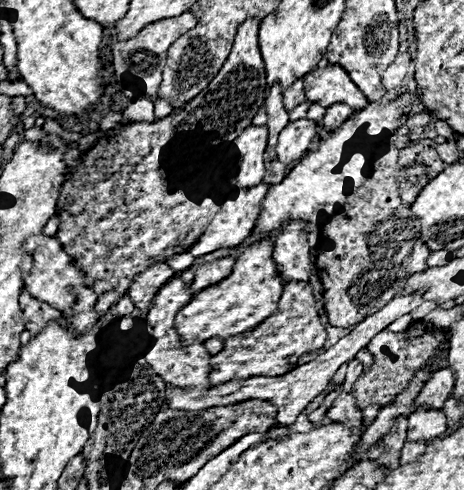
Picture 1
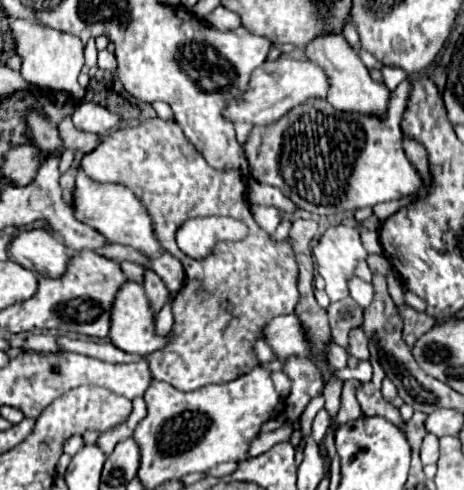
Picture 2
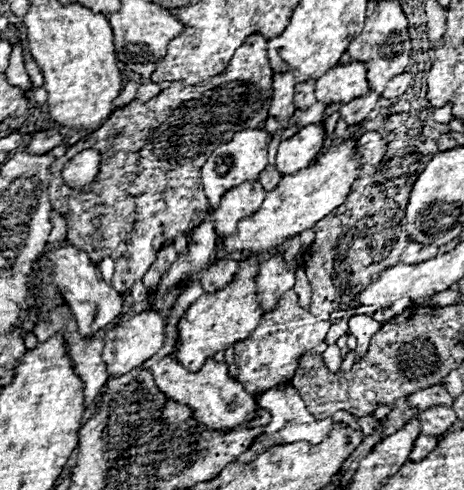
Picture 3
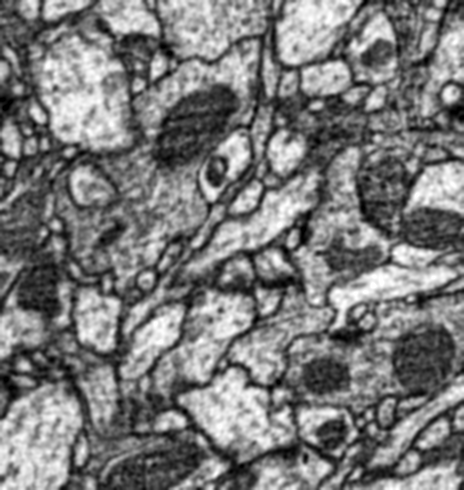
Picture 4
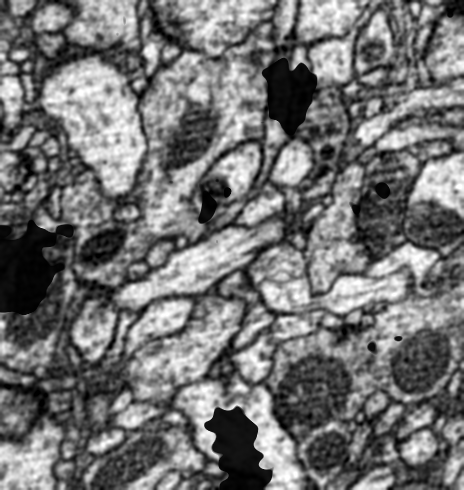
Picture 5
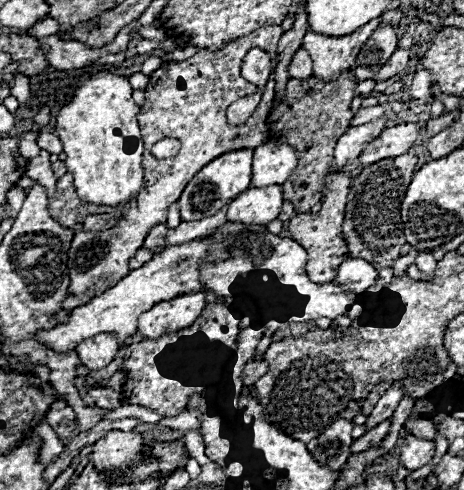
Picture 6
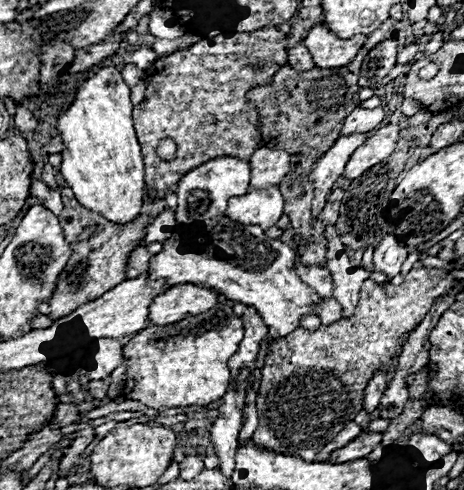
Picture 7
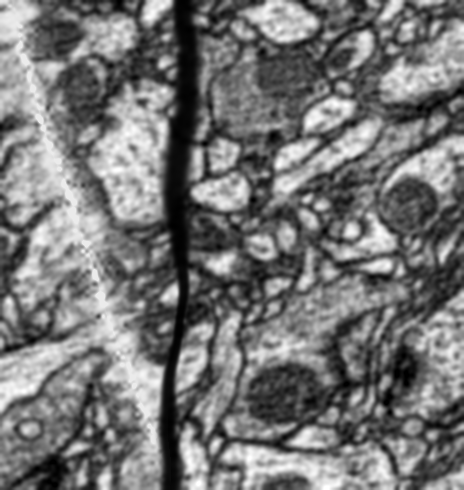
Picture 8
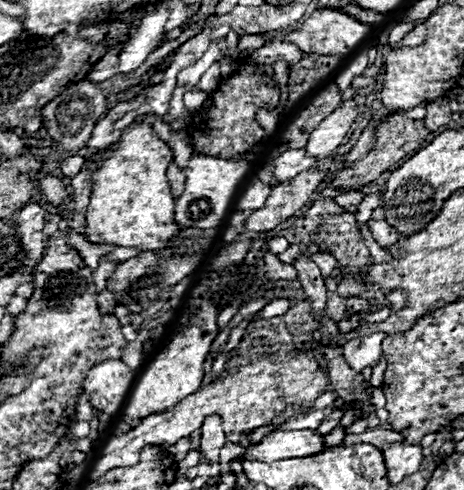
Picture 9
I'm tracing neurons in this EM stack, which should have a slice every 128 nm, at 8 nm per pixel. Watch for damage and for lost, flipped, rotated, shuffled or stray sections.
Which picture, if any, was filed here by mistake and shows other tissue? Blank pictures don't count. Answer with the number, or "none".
2

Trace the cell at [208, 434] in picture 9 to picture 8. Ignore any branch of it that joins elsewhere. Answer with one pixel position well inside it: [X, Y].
[227, 360]

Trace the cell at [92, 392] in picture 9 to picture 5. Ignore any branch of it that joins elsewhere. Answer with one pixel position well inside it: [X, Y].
[92, 331]

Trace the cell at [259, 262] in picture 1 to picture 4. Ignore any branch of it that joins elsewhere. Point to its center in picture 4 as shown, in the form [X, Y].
[216, 321]

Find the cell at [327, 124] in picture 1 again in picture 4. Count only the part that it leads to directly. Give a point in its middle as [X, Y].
[352, 99]

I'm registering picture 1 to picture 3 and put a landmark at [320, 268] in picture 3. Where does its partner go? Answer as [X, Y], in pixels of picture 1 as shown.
[331, 266]

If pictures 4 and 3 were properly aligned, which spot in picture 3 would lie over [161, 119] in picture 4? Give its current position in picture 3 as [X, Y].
[156, 120]

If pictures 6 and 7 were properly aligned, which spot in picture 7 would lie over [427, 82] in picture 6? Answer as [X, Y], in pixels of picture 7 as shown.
[427, 85]

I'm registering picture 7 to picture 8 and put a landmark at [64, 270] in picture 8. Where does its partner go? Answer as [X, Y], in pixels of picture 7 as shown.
[44, 271]

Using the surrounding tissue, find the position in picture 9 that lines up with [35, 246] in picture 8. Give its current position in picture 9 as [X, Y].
[17, 238]

